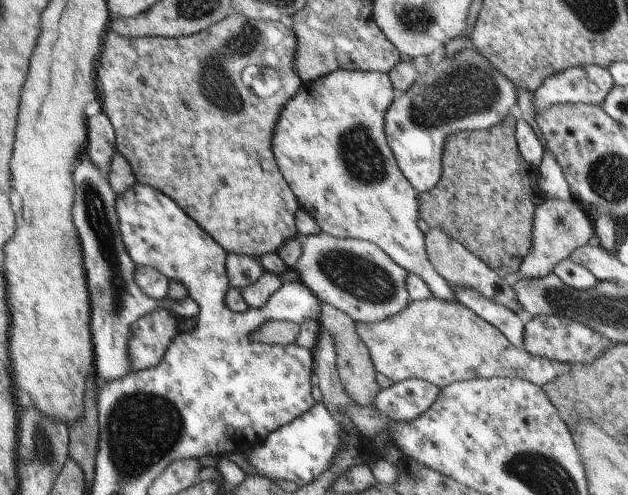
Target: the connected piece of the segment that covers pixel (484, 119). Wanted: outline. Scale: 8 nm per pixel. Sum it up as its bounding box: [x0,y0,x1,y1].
[386,44,519,193]

